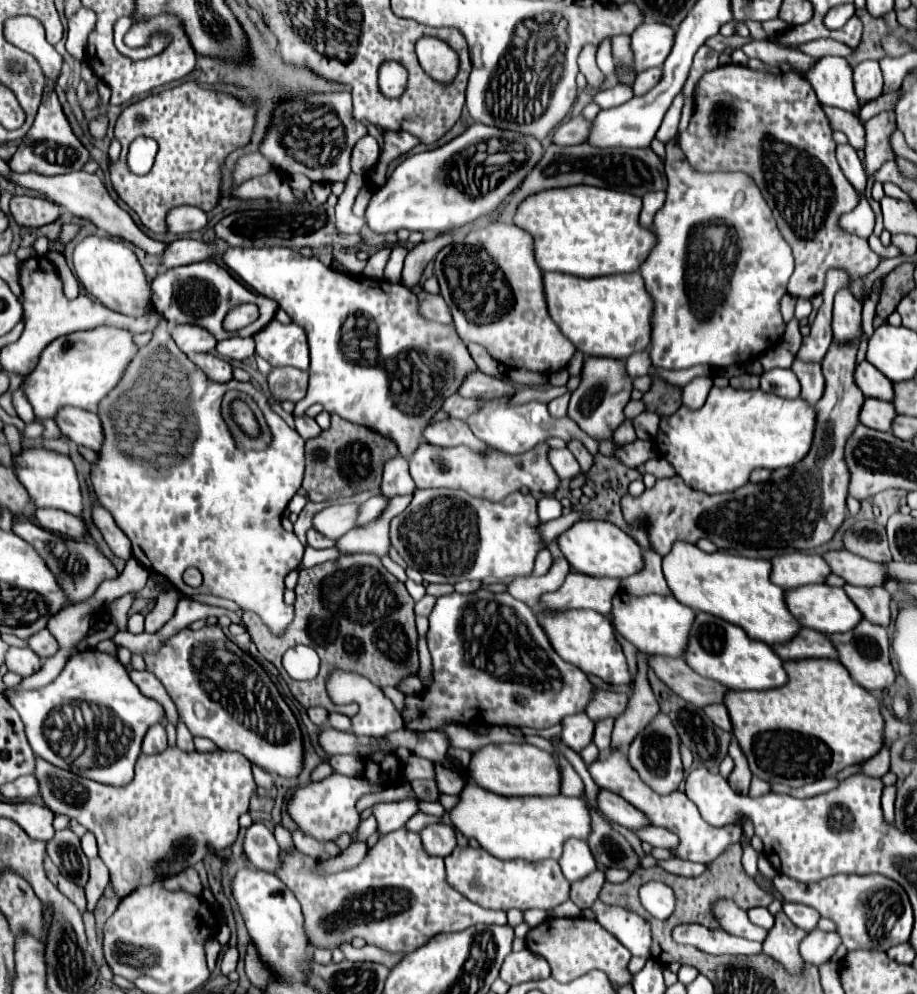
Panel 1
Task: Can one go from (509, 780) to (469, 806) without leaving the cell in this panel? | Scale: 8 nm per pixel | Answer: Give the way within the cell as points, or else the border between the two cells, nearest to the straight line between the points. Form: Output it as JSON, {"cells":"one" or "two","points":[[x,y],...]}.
{"cells":"two","points":[[468,779],[474,780],[480,787],[486,789],[486,791],[491,791],[496,795],[503,795],[504,797],[553,797],[561,794]]}

